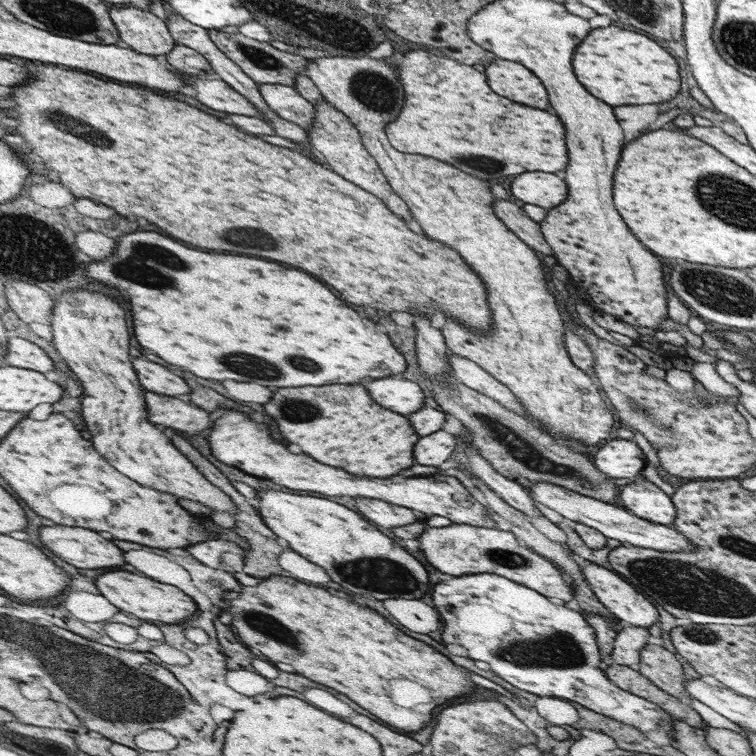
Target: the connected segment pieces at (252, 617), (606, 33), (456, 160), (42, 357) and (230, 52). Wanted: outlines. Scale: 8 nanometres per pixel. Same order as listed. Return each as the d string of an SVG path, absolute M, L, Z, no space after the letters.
M272 575L261 579L258 586L243 586L238 598L227 602L227 611L232 614L231 625L246 647L260 650L270 662L294 666L298 674L346 694L352 702L366 708L382 722L402 730L418 732L432 720L434 710L440 704L474 692L470 678L464 672L458 672L446 656L428 644L406 636L370 608L338 598L324 588L302 584L290 576Z
M618 26L592 30L576 48L572 66L580 84L610 106L658 104L674 98L680 90L676 60L654 40Z
M423 49L401 53L402 60L386 58L396 64L406 90L406 104L400 116L385 128L396 150L438 158L484 180L566 168L569 156L564 126L556 114L498 96L490 90L482 72L456 59Z
M12 336L8 347L6 358L8 366L40 371L42 374L55 369L48 354L31 340Z
M210 29L212 42L232 61L237 64L252 80L258 84L283 84L295 86L299 74L307 74L309 60L304 56L279 50L267 42L261 42L242 35L242 33L224 33L220 29Z

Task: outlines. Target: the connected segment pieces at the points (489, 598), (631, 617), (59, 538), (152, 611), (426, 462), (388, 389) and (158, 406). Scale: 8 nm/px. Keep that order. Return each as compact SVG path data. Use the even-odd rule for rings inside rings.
M492 573L464 574L446 582L438 582L432 590L432 604L440 612L444 624L444 642L464 646L468 650L468 658L488 662L494 674L532 694L532 698L548 695L578 703L598 714L630 724L642 733L661 730L668 735L673 732L675 718L671 714L645 698L621 690L606 678L604 670L600 669L601 652L595 630L582 612L576 612L565 603L551 600L527 586Z
M591 562L581 571L596 598L624 624L649 628L659 621L656 607L615 571Z
M42 526L38 532L44 548L48 548L54 556L66 560L76 568L124 566L122 550L94 530Z
M124 570L100 574L96 578L96 588L100 590L102 596L106 596L122 613L155 624L182 625L184 621L188 622L192 615L198 613L198 603L191 595L180 590L180 588L170 586L170 584L160 584L160 582L152 580L152 578L138 576L138 574L124 572Z
M443 429L428 436L419 437L414 446L415 464L438 468L442 462L448 460L450 453L457 447L457 442L453 434Z
M402 377L380 378L364 384L370 398L380 406L407 416L424 406L424 394L419 384Z
M145 391L147 410L150 411L150 421L176 431L190 435L204 434L210 424L210 414L202 408L190 406L178 398Z

